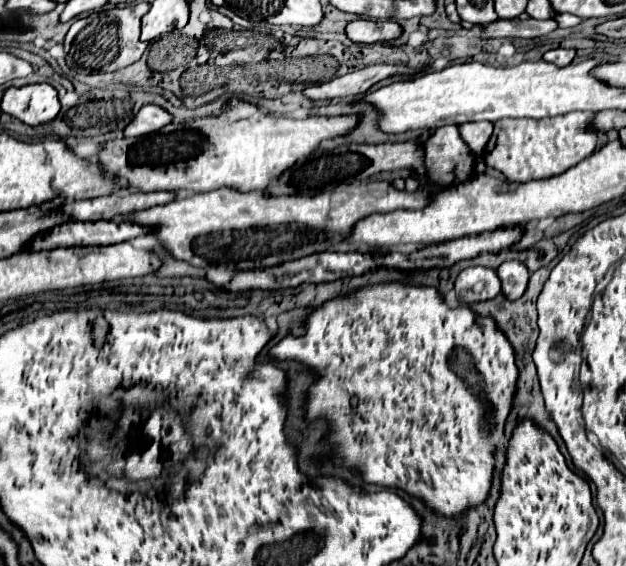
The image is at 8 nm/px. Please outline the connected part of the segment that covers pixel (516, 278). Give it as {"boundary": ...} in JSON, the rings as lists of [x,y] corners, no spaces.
{"boundary":[[[505,261],[499,265],[497,275],[503,283],[503,295],[507,299],[519,299],[525,289],[527,289],[527,281],[529,281],[529,269],[521,263],[521,261]]]}

